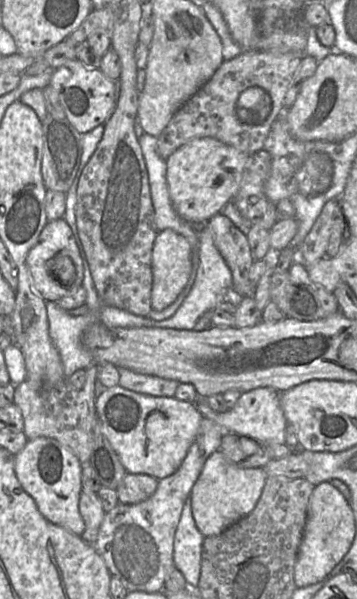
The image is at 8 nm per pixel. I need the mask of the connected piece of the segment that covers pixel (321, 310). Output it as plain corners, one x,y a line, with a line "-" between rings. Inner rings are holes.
293,263
288,270
286,286
287,317
299,321
316,321
338,312
339,305
333,293
313,282
301,263

